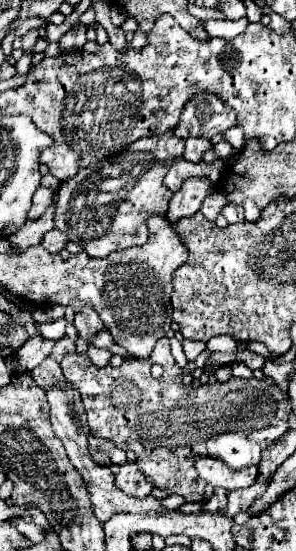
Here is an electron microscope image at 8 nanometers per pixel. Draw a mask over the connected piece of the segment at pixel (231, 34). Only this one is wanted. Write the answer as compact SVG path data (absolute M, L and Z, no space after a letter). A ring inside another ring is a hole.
M240 18L240 20L206 20L206 32L214 38L222 38L222 40L230 40L236 38L238 34L242 34L246 30L246 26L250 24L248 18Z

